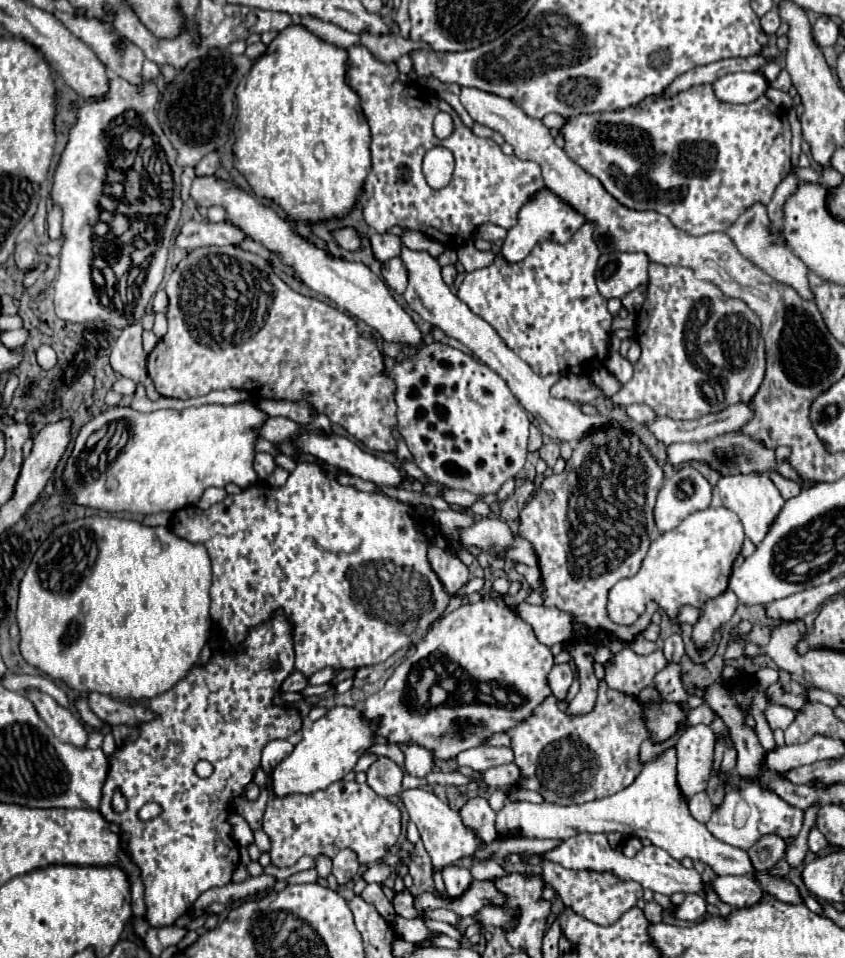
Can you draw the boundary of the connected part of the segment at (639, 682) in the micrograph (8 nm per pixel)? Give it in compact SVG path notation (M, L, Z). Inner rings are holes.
M625 646L605 664L605 682L613 690L637 696L667 664L661 650L655 650L649 656L639 656L629 646Z

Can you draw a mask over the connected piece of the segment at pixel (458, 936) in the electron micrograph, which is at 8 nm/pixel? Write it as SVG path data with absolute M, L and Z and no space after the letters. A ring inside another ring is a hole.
M425 919L424 923L427 926L427 928L429 928L430 930L443 933L456 940L461 940L464 937L464 935L461 934L457 929L453 928L453 926L447 923L431 919Z

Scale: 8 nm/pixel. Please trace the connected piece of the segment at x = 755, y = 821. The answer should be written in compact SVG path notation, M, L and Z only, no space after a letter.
M727 774L725 780L725 796L723 802L715 808L711 820L707 822L707 830L725 844L737 846L741 850L751 848L761 836L777 834L781 838L795 838L803 826L803 810L781 800L773 790L757 788L757 784L745 784L745 788L737 788L739 774Z

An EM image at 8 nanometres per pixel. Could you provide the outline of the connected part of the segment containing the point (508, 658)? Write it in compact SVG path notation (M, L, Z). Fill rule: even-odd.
M481 600L477 604L463 604L459 606L457 610L453 610L451 614L447 614L435 628L431 628L427 634L425 634L425 640L421 640L421 644L415 646L413 654L409 654L397 668L395 672L391 674L391 678L385 682L383 690L379 690L377 694L369 696L365 700L365 706L363 706L363 714L369 718L369 720L375 720L375 718L381 718L381 724L379 724L379 730L377 734L379 736L385 736L389 742L397 742L397 744L409 744L409 746L423 746L427 750L433 752L433 758L435 760L453 760L453 756L457 756L457 752L463 752L463 750L469 750L469 748L475 748L475 746L481 746L489 736L497 734L497 732L507 732L509 728L515 728L517 724L521 724L521 720L527 720L533 710L537 708L537 704L541 704L541 700L545 700L545 696L551 694L551 688L547 684L547 674L551 672L553 668L553 654L549 650L549 646L541 644L535 636L533 636L533 628L521 620L521 616L517 616L515 610L507 608L507 606L499 606L495 604L493 600ZM433 684L439 684L439 686L445 686L449 692L447 692L447 698L445 702L441 702L439 706L431 706L429 704L429 688Z

